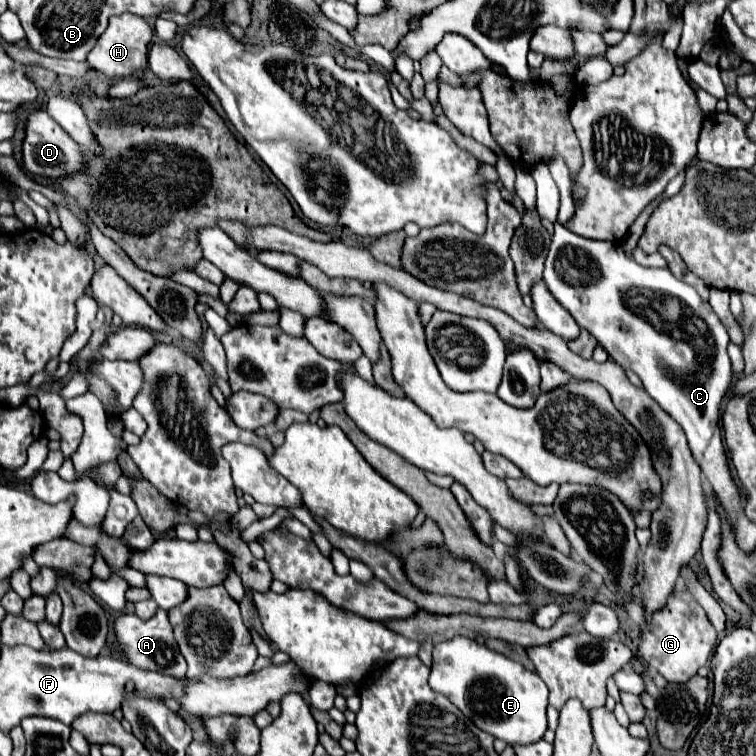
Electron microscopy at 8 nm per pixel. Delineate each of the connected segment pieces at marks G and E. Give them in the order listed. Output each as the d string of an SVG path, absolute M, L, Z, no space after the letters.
M670 597L666 607L660 609L658 613L652 615L650 625L644 629L642 633L642 641L640 641L640 655L644 659L644 663L658 671L666 681L670 683L686 683L690 677L694 677L698 673L700 667L704 667L716 647L718 641L718 633L712 627L712 623L708 621L704 609L690 599L682 601L678 597Z
M454 637L450 641L442 641L434 645L432 651L432 673L430 673L430 687L448 697L468 719L474 721L476 727L484 729L486 733L494 735L496 739L506 741L508 745L520 743L530 745L544 737L546 725L546 705L548 705L548 687L546 683L532 671L526 671L520 663L506 659L504 655L490 651L486 645L478 645L468 637Z

